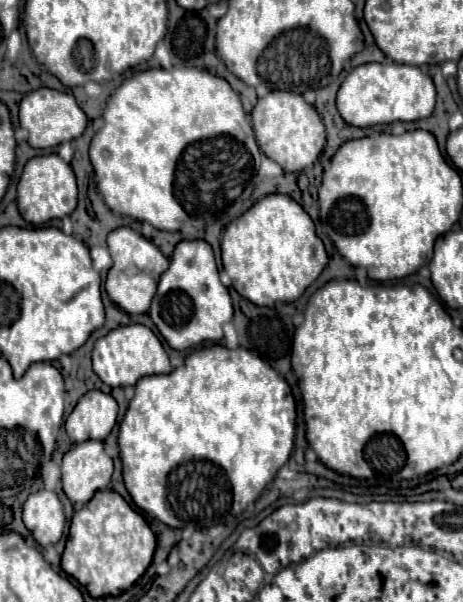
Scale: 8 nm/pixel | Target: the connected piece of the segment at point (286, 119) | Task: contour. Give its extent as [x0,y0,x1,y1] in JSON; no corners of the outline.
[251,90,325,172]

